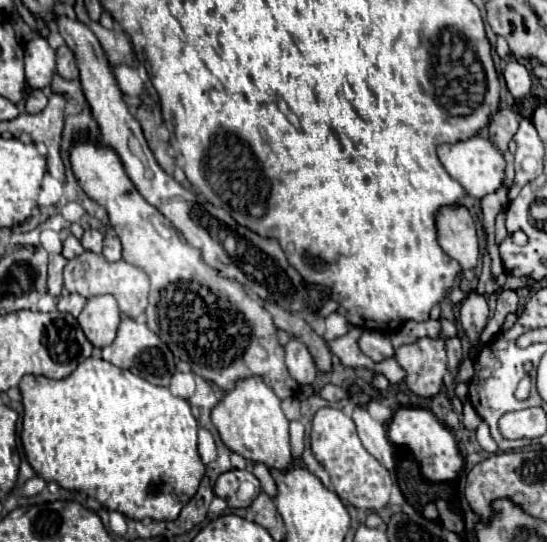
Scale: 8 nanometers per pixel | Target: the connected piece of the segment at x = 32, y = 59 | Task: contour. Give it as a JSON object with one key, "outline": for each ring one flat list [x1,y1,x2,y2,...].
{"outline":[[36,35,32,41,26,43,24,63,26,63,26,81,32,89,42,89,50,85,52,75,56,71,56,53,44,37]]}

